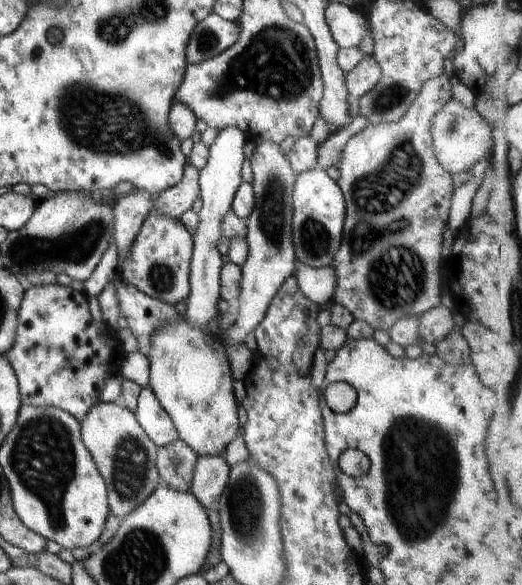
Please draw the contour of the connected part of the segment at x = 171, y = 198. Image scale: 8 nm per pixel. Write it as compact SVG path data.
M188 162L184 167L182 180L154 196L151 211L178 219L183 212L193 208L198 196L201 196L199 170Z

